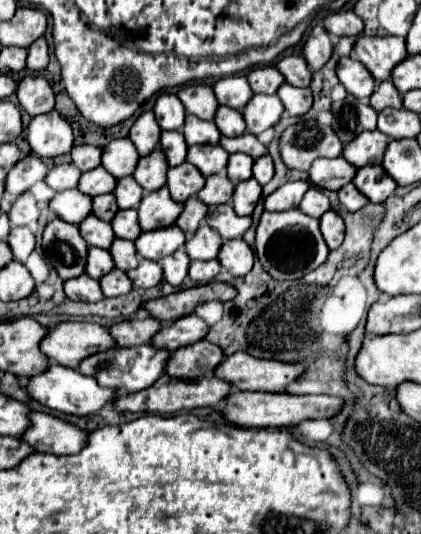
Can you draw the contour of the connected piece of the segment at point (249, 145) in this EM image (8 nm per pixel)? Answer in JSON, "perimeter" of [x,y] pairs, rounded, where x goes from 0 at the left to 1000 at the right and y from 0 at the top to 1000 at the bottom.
{"perimeter":[[[591,247],[572,251],[572,255],[558,255],[558,258],[539,258],[539,255],[525,255],[520,258],[520,273],[530,273],[544,288],[558,288],[558,285],[577,285],[577,288],[591,288],[601,296],[615,296],[625,288],[634,288],[634,277]]]}

